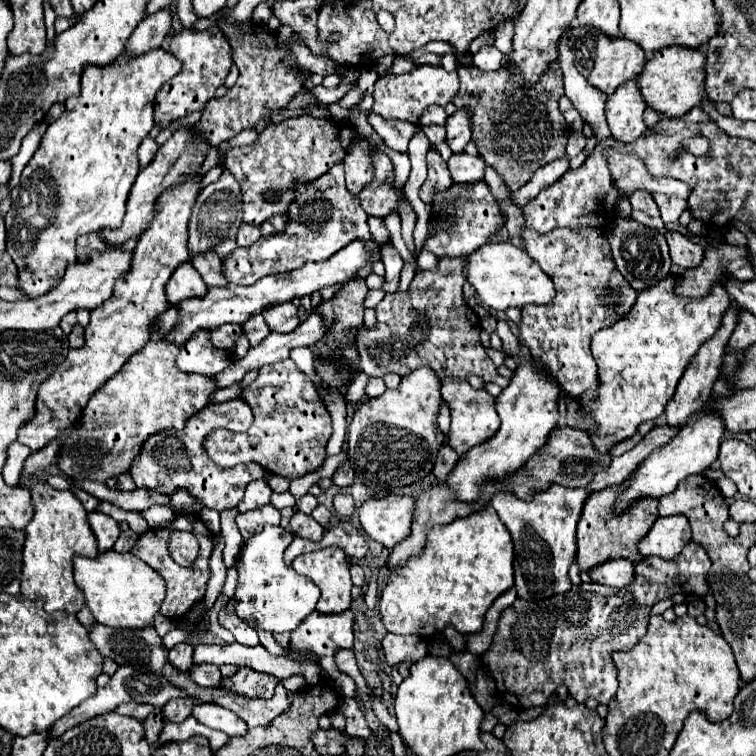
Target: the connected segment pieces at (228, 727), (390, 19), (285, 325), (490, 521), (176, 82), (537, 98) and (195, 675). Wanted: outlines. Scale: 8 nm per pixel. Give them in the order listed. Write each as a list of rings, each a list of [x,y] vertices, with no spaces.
[[[207,702],[195,704],[193,716],[201,724],[215,728],[215,730],[221,730],[227,736],[239,736],[239,734],[247,732],[247,724],[235,712],[219,706],[219,704],[207,704]]]
[[[380,10],[377,13],[377,20],[385,32],[391,33],[394,31],[395,19],[390,12],[386,10]]]
[[[293,302],[275,304],[273,308],[265,308],[263,318],[267,326],[275,332],[293,332],[301,324],[297,316],[297,306]]]
[[[489,504],[489,508],[485,508],[485,512],[473,512],[473,516],[461,516],[457,520],[453,520],[451,524],[445,524],[445,526],[435,526],[429,536],[427,536],[427,546],[425,546],[425,552],[421,556],[415,556],[415,558],[409,558],[409,562],[397,572],[397,574],[391,574],[389,576],[389,582],[387,582],[387,588],[383,590],[381,594],[381,602],[379,602],[379,614],[381,614],[381,620],[385,624],[385,628],[389,632],[395,632],[395,634],[417,634],[421,638],[431,638],[435,634],[439,634],[447,624],[453,624],[457,628],[457,632],[461,634],[475,634],[481,630],[483,626],[483,616],[487,612],[487,608],[493,604],[493,600],[505,592],[507,588],[513,586],[513,542],[511,542],[511,536],[509,532],[505,530],[505,526],[501,524],[497,512],[493,510],[493,506]]]
[[[213,26],[209,30],[181,30],[173,36],[169,50],[183,62],[183,70],[173,76],[163,88],[157,92],[155,98],[155,122],[165,128],[171,120],[185,118],[195,110],[203,110],[205,104],[213,98],[215,90],[225,82],[225,76],[231,68],[231,46],[225,40],[221,28]]]
[[[460,66],[457,69],[460,78],[459,94],[455,96],[453,104],[457,108],[471,108],[473,110],[473,142],[481,154],[481,158],[491,164],[499,176],[505,180],[509,190],[517,190],[529,182],[537,168],[565,156],[565,146],[569,140],[569,126],[559,110],[559,98],[563,96],[563,74],[561,70],[545,72],[545,76],[561,76],[561,80],[539,80],[533,88],[517,88],[513,84],[511,72],[497,70],[497,72],[481,72],[479,68]]]
[[[197,666],[191,670],[191,678],[201,686],[217,686],[221,682],[221,672],[217,666]]]

